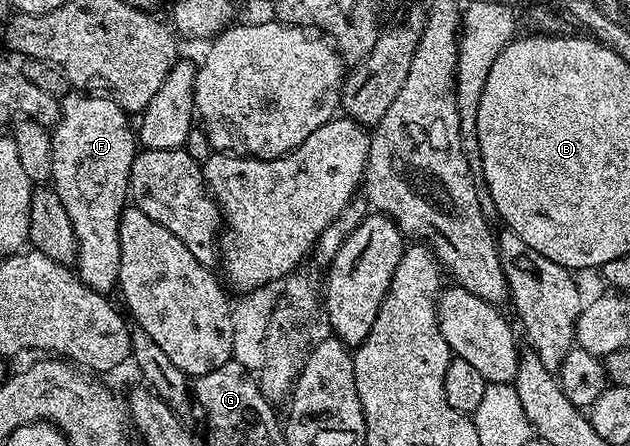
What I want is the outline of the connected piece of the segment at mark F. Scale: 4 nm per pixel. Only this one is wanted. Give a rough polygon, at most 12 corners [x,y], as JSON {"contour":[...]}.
{"contour":[[88,92],[60,99],[51,188],[75,273],[108,295],[139,146],[130,115]]}

